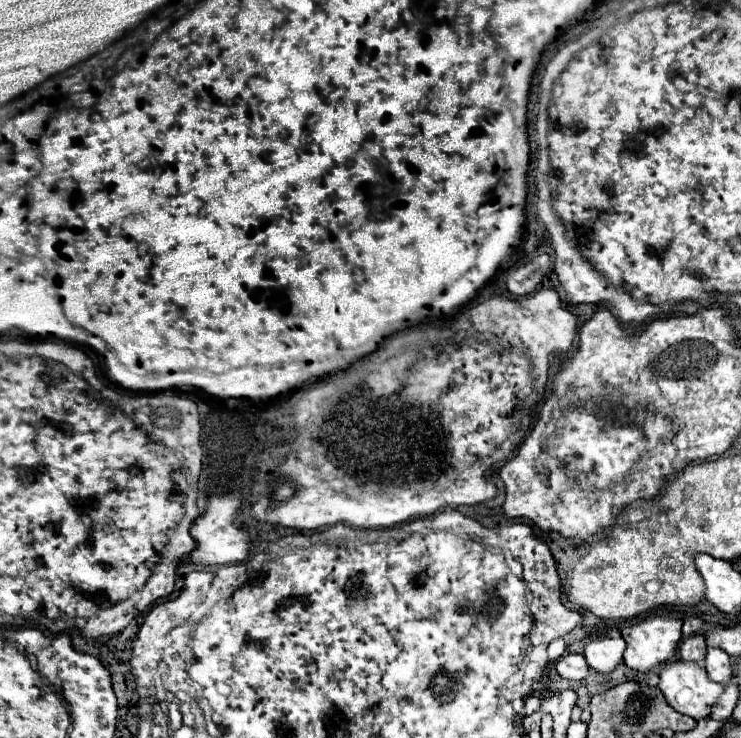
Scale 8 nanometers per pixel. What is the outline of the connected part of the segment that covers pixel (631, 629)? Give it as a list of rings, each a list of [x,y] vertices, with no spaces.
[[[647,617],[627,625],[621,635],[627,643],[625,665],[633,671],[647,673],[657,665],[669,663],[681,641],[681,621],[669,617]]]

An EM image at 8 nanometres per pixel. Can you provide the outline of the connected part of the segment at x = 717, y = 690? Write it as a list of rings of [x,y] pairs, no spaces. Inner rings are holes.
[[[673,661],[659,673],[659,689],[677,713],[695,721],[709,717],[711,707],[723,693],[723,685],[709,681],[703,667],[691,661]]]

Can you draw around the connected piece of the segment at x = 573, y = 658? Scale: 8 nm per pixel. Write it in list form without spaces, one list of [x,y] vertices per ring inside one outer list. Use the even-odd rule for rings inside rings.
[[[565,653],[555,663],[555,669],[563,679],[569,679],[569,681],[583,681],[587,677],[587,673],[589,673],[589,665],[587,665],[585,657],[575,655],[575,653]]]

